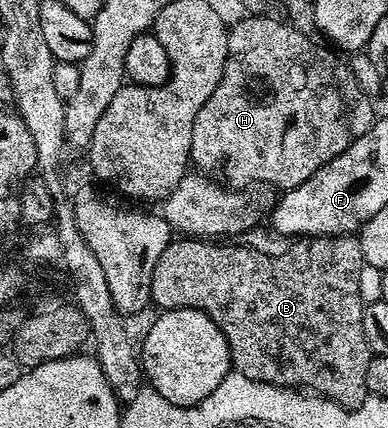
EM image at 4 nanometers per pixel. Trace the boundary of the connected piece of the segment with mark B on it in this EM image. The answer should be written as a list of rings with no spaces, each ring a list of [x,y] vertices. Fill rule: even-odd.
[[[346,234],[343,236],[306,236],[292,241],[293,244],[286,252],[278,256],[268,256],[265,252],[256,252],[253,248],[236,248],[233,242],[210,242],[205,238],[177,238],[169,243],[167,250],[159,254],[159,258],[153,267],[151,278],[150,301],[158,304],[158,309],[170,308],[194,308],[203,314],[207,314],[219,326],[219,330],[225,336],[229,347],[229,358],[232,367],[241,372],[247,378],[258,380],[264,384],[275,384],[278,388],[292,388],[294,390],[312,390],[320,394],[326,400],[334,400],[343,407],[359,408],[370,395],[367,386],[367,366],[371,359],[371,353],[367,346],[367,338],[363,334],[363,299],[361,300],[361,268],[366,267],[361,249],[361,241],[356,235]]]

